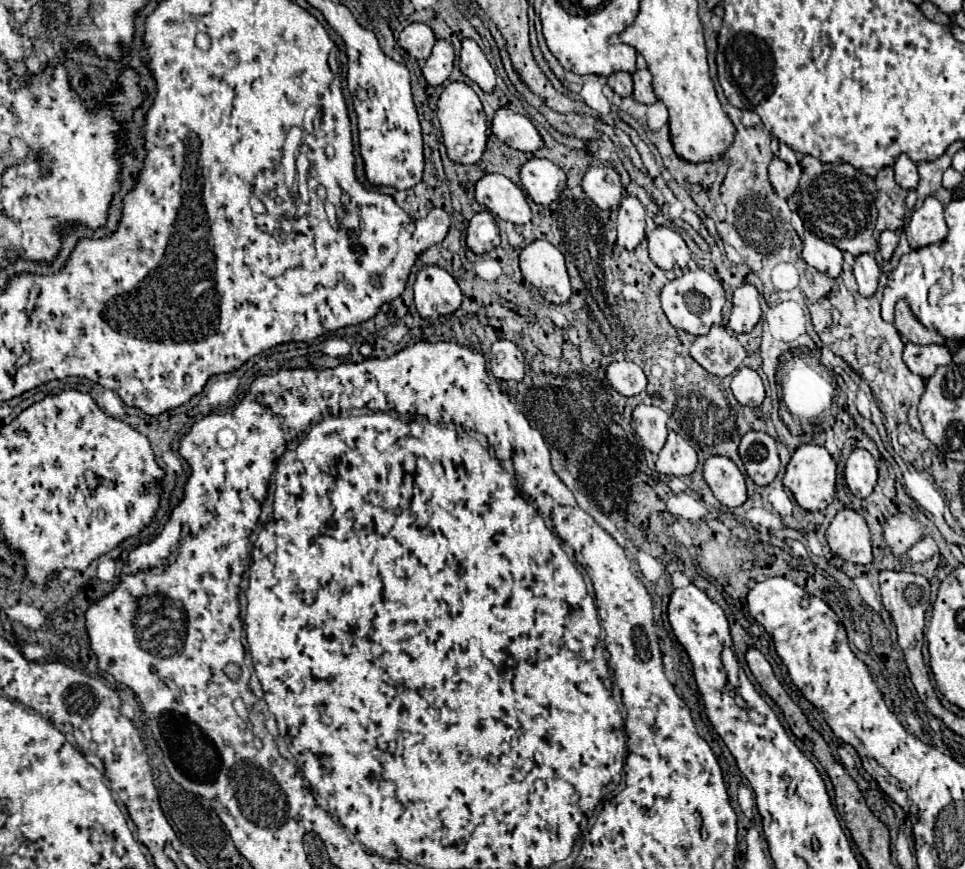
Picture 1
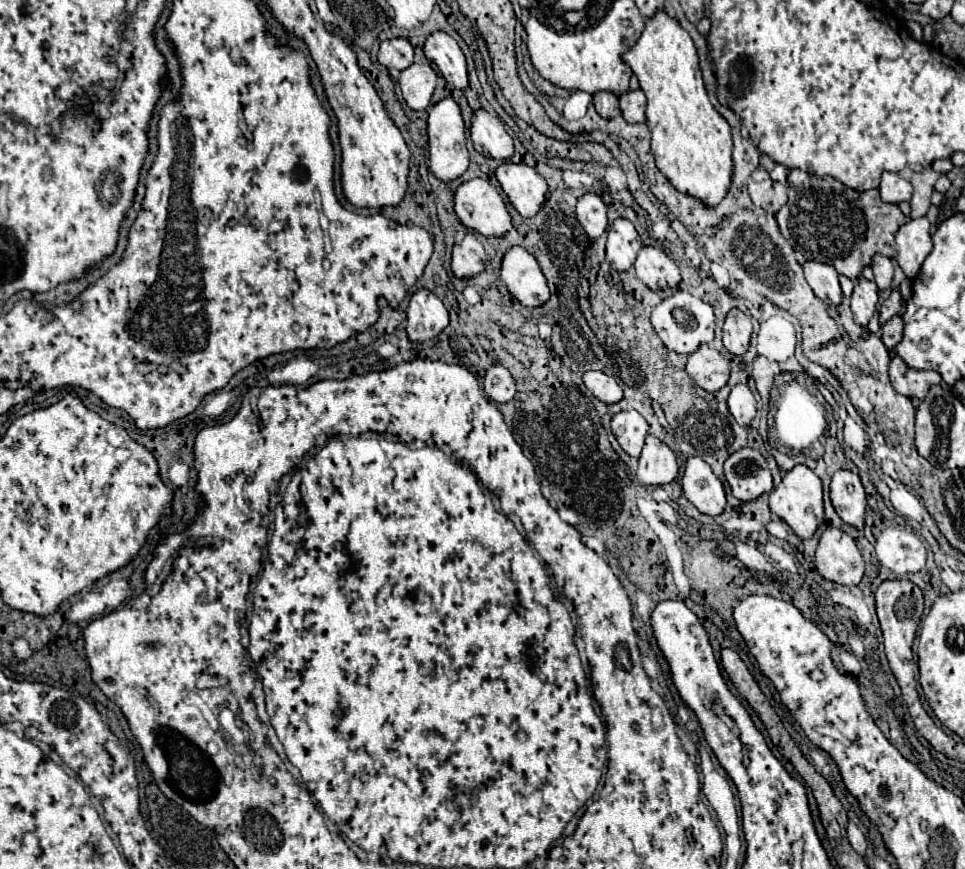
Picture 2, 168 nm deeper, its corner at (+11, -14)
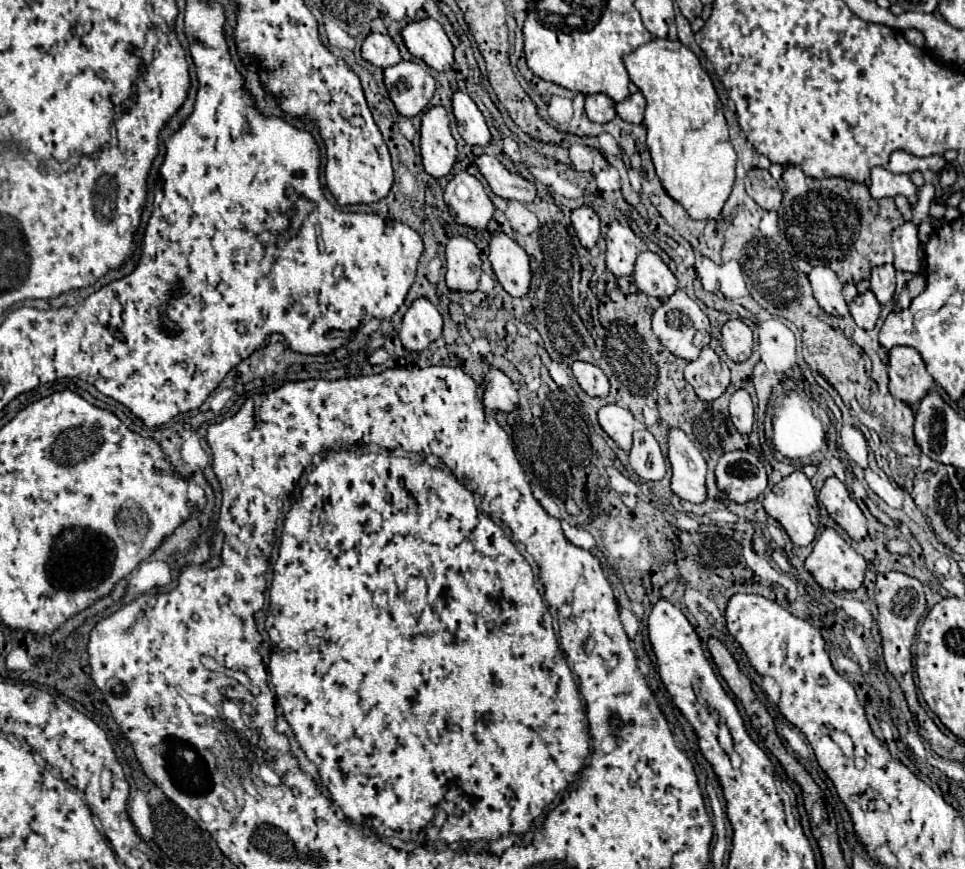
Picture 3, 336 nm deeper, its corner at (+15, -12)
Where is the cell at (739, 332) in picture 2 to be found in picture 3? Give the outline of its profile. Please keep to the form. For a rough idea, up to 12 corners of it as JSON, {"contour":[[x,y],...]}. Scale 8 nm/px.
{"contour":[[738,318],[722,328],[730,360],[744,362],[754,346],[752,330]]}

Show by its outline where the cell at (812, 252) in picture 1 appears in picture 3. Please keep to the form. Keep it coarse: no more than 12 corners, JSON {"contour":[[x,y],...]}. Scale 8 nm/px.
{"contour":[[812,268],[814,298],[830,316],[848,314],[830,268]]}

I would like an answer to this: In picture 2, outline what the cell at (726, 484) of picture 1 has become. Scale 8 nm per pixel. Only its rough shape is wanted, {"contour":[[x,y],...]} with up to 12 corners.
{"contour":[[688,458],[686,498],[708,516],[726,508],[726,492],[702,458]]}

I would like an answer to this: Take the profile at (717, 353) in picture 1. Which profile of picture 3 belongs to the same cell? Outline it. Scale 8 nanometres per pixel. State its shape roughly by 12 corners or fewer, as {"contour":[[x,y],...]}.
{"contour":[[706,346],[684,378],[700,400],[726,392],[730,370]]}

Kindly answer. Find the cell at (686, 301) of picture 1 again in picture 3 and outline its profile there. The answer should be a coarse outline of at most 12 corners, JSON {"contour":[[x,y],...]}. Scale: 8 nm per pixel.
{"contour":[[682,290],[652,316],[664,348],[688,362],[710,342],[708,316]]}

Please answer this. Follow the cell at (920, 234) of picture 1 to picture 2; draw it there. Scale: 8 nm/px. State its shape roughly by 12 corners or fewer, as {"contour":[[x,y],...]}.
{"contour":[[926,216],[896,234],[896,262],[912,280],[932,250]]}

